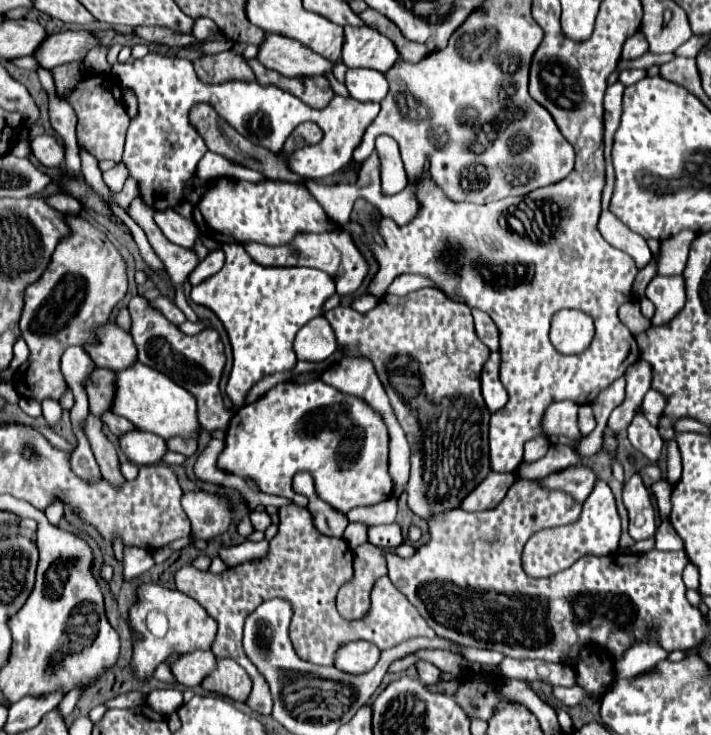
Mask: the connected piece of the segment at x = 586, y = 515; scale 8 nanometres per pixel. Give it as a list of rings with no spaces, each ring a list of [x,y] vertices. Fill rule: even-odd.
[[[595,481],[591,495],[583,503],[581,517],[565,527],[547,529],[547,537],[531,537],[523,551],[523,567],[529,577],[549,577],[569,565],[573,565],[583,555],[607,555],[619,548],[621,520],[617,512],[614,495],[605,481]]]

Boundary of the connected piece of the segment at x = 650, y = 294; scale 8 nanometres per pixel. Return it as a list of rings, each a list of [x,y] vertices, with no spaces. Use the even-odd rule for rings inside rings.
[[[657,275],[645,289],[645,297],[653,301],[655,315],[653,315],[653,323],[655,325],[663,325],[667,323],[671,317],[675,317],[675,313],[679,313],[679,307],[685,305],[685,277],[683,275]]]

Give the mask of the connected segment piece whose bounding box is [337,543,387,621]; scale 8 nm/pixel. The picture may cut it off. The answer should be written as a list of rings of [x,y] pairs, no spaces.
[[[371,543],[359,545],[355,551],[355,577],[339,589],[337,611],[353,621],[367,615],[371,607],[371,591],[375,581],[387,575],[387,565],[383,561],[383,551]]]

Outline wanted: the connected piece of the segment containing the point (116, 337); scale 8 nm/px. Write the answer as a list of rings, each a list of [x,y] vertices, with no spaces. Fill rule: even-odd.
[[[111,321],[99,331],[99,345],[91,345],[85,349],[97,367],[123,371],[137,363],[137,349],[131,341],[131,335]]]

